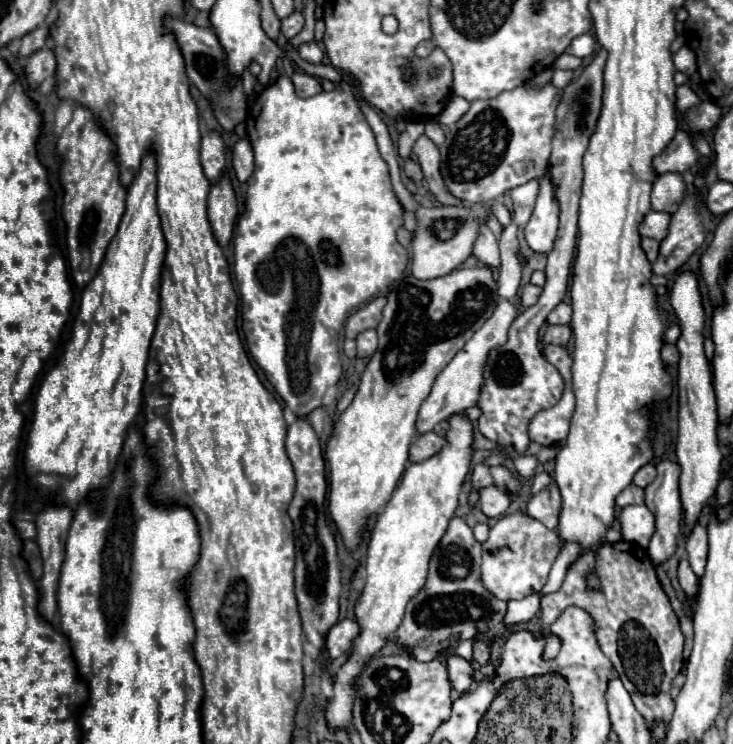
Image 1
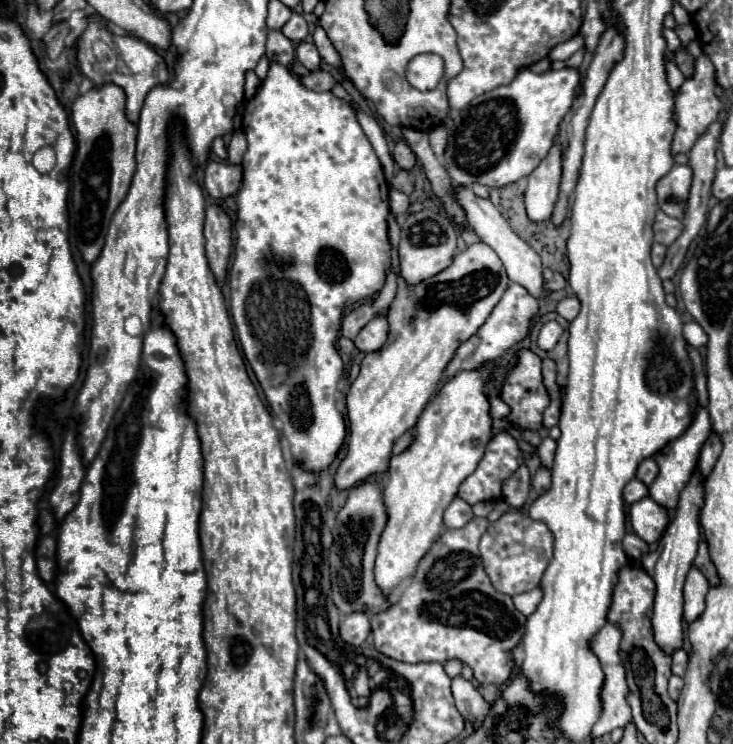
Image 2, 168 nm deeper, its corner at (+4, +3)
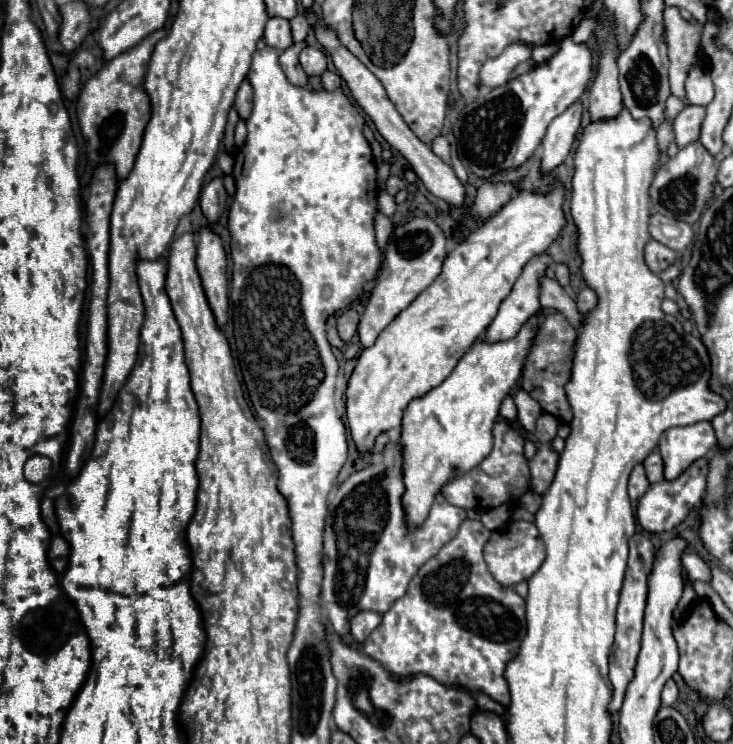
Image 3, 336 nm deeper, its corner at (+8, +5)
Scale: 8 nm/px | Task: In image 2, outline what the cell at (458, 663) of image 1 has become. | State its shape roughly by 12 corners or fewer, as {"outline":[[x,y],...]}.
{"outline":[[462,675],[452,679],[458,711],[480,725],[490,711],[476,687]]}

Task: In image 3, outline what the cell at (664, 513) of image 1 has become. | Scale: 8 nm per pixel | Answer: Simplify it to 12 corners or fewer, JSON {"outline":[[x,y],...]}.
{"outline":[[710,421],[660,437],[664,477],[676,479],[716,447]]}

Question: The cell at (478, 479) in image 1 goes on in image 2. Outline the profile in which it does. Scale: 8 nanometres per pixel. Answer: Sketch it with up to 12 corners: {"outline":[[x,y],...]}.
{"outline":[[508,433],[492,437],[458,497],[500,501],[522,455]]}

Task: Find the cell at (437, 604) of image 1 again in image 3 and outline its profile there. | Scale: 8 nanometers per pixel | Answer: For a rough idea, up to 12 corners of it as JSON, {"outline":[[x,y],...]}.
{"outline":[[458,535],[384,613],[364,653],[510,705],[524,597]]}

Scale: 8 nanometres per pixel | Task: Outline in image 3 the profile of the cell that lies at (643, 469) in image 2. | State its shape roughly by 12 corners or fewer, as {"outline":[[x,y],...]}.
{"outline":[[656,451],[644,459],[650,483],[664,479],[664,461]]}

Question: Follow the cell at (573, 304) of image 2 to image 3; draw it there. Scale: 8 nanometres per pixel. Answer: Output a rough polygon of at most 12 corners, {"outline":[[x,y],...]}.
{"outline":[[590,287],[578,293],[580,313],[596,307],[596,291]]}

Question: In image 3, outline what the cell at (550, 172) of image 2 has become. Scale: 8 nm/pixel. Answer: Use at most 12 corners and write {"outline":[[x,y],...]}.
{"outline":[[576,101],[548,125],[542,171],[564,161],[582,119]]}

